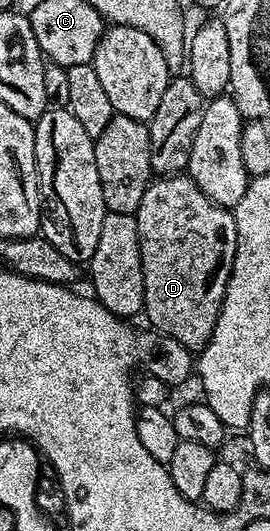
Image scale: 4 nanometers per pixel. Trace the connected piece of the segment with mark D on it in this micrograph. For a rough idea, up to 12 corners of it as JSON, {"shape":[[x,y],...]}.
{"shape":[[188,174],[135,218],[150,328],[200,352],[237,222]]}

